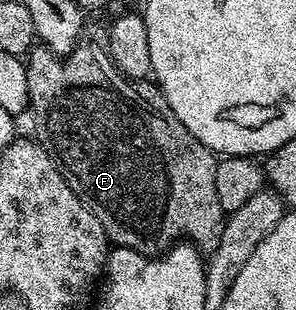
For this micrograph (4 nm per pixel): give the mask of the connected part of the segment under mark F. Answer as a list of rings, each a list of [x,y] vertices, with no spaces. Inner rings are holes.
[[[86,33],[78,42],[77,47],[62,58],[52,54],[46,46],[34,45],[27,54],[25,71],[27,72],[29,106],[31,114],[33,110],[33,122],[37,125],[36,141],[40,142],[41,147],[49,153],[51,160],[59,168],[63,180],[67,180],[69,187],[81,197],[81,201],[97,217],[99,224],[103,224],[105,237],[114,247],[131,248],[135,252],[150,256],[160,256],[182,240],[188,240],[202,252],[212,252],[217,247],[219,236],[223,236],[227,217],[227,212],[219,204],[219,196],[215,192],[215,172],[217,171],[218,159],[212,150],[209,150],[195,136],[191,136],[191,132],[187,132],[183,120],[179,120],[179,116],[175,116],[175,112],[171,112],[160,86],[149,80],[134,81],[127,75],[121,74],[106,50],[106,35],[104,33]]]

